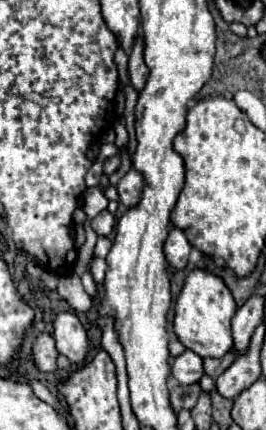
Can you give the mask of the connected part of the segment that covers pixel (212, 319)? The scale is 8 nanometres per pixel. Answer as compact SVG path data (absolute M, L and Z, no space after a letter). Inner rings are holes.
M195 268L193 272L189 272L185 286L175 302L173 330L177 338L183 342L183 346L197 352L201 358L207 358L207 356L221 358L233 346L231 318L235 310L237 310L237 304L225 280L209 270Z

